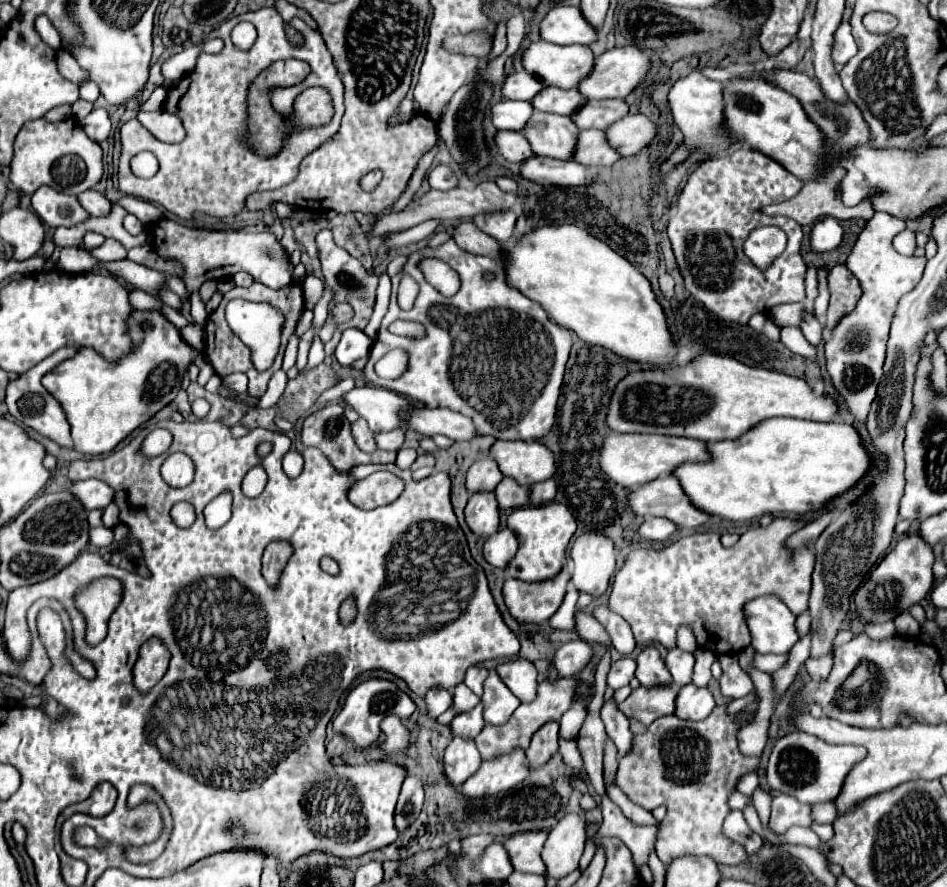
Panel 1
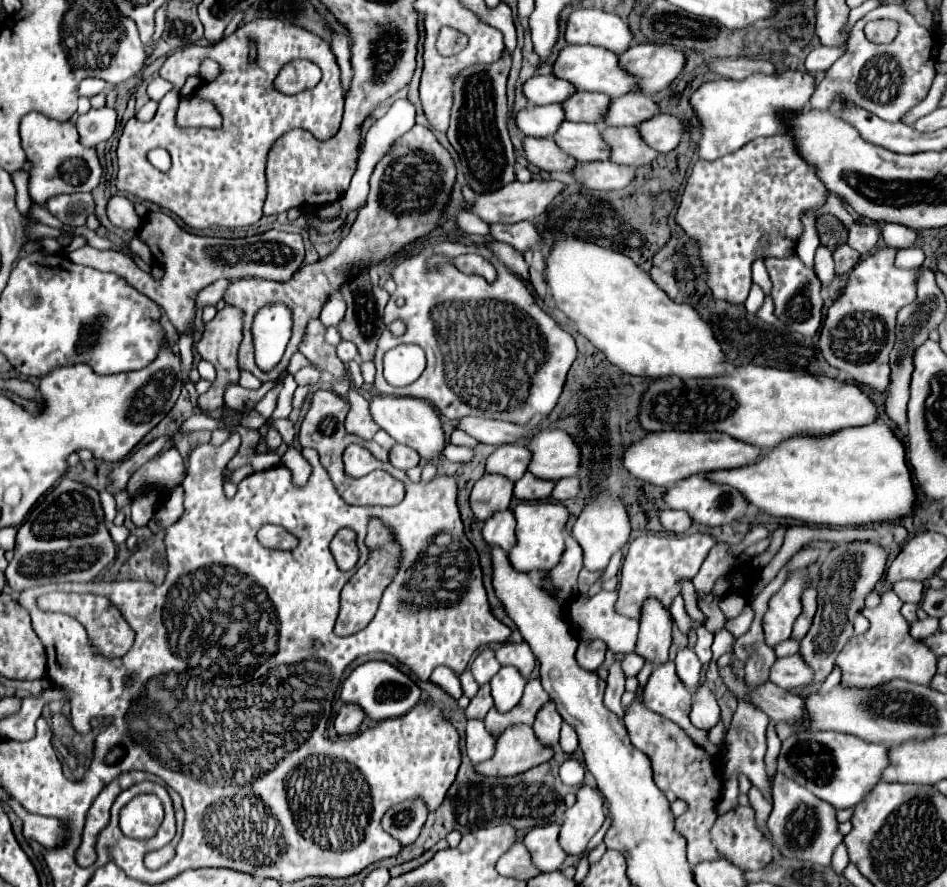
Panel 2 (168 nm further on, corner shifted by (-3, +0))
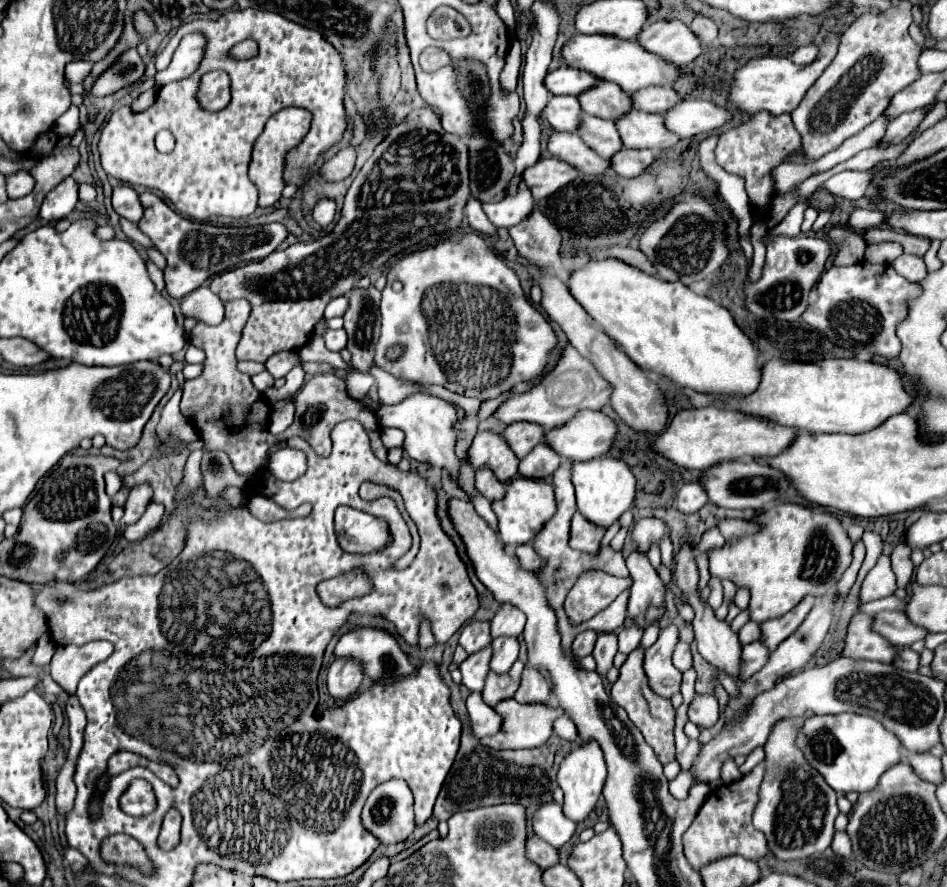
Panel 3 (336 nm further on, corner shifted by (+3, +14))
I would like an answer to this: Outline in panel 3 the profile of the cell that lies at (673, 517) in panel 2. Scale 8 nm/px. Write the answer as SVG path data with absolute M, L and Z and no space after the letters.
M700 482L684 484L676 494L676 508L684 514L698 512L708 502L708 494L704 492L704 486Z

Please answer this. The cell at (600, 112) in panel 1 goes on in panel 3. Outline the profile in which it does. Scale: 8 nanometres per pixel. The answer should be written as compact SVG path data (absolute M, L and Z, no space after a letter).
M650 86L632 96L632 104L636 110L652 112L652 114L664 114L668 108L682 102L682 96L670 88L670 86Z

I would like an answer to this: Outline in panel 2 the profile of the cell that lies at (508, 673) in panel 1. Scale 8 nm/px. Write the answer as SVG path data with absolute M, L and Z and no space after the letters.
M506 642L502 644L498 650L496 650L496 660L502 664L502 666L514 666L518 668L518 672L528 680L534 666L536 666L536 658L534 658L534 652L530 650L530 646L526 642L522 644L512 644L512 642Z

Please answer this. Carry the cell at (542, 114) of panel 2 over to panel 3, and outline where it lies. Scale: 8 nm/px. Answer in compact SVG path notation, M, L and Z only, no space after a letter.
M554 96L544 108L544 118L558 132L576 132L582 120L582 108L576 96Z

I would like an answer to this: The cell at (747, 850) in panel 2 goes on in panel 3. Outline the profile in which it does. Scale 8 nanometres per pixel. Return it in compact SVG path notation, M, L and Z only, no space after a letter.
M760 762L740 780L718 786L708 794L708 800L702 804L696 820L684 832L684 856L694 870L704 868L708 862L736 854L748 860L760 860L766 856L766 838L752 826L752 812L758 802L758 788L764 778L764 772L766 764Z

